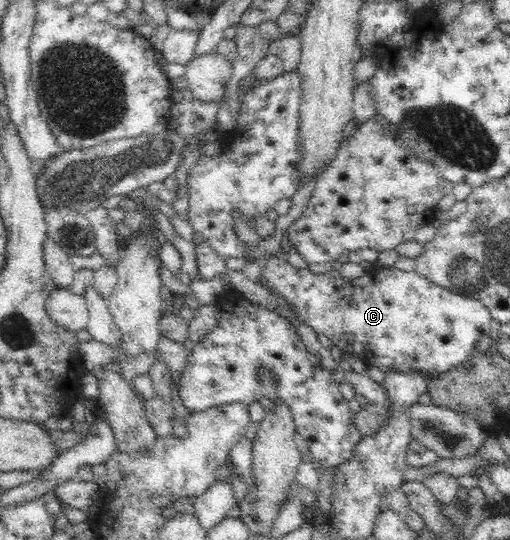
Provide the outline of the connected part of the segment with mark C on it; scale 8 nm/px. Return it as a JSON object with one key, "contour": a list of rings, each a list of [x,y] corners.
{"contour":[[[273,255],[262,274],[281,296],[295,305],[295,313],[303,316],[305,323],[317,334],[330,338],[342,353],[353,353],[365,365],[377,367],[384,373],[389,369],[405,373],[427,373],[431,379],[463,364],[475,351],[477,341],[489,336],[493,319],[481,301],[431,284],[416,271],[405,272],[391,266],[378,272],[372,266],[363,277],[348,283],[343,281],[339,272],[338,267],[335,267],[317,276],[307,267],[297,269],[288,261]]]}

